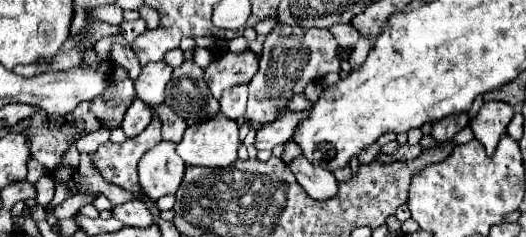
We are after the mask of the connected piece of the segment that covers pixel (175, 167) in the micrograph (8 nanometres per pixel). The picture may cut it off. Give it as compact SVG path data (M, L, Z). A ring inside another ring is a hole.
M161 141L155 149L149 149L139 161L141 189L155 201L163 195L175 195L183 175L185 161L175 153L173 141Z

